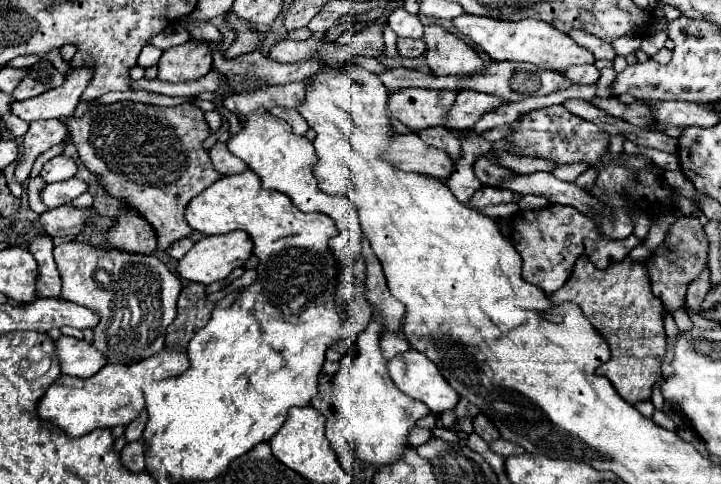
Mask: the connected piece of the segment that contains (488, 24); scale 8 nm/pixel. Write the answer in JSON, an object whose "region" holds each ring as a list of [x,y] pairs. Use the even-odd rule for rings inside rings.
{"region":[[[460,15],[452,21],[456,31],[474,45],[478,45],[492,61],[526,61],[540,69],[554,69],[566,71],[572,65],[594,63],[596,59],[584,47],[580,47],[570,35],[554,29],[552,25],[538,21],[538,19],[524,19],[524,21],[500,21],[492,17],[476,17],[476,15]]]}

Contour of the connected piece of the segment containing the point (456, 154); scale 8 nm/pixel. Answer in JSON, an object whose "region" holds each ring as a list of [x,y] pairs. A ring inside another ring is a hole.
{"region":[[[432,127],[428,131],[420,131],[418,135],[424,139],[424,143],[446,151],[454,163],[460,159],[460,155],[462,155],[460,139],[458,139],[458,135],[452,135],[452,131],[446,131],[442,127]]]}

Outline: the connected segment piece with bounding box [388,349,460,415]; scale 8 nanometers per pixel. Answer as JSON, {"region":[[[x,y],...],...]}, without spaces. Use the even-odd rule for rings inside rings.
{"region":[[[408,349],[408,351],[400,353],[400,355],[396,355],[394,359],[390,359],[390,361],[388,361],[388,375],[392,377],[394,385],[396,385],[402,393],[406,393],[406,395],[412,397],[412,399],[418,399],[418,401],[426,403],[436,415],[454,409],[456,403],[458,403],[458,399],[460,399],[460,395],[458,395],[458,393],[448,385],[448,381],[440,375],[438,367],[436,367],[424,353],[420,353],[420,351]]]}

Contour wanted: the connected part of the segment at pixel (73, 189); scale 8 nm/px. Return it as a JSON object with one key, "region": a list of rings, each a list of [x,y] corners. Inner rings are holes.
{"region":[[[72,177],[68,181],[58,181],[58,183],[48,183],[48,187],[44,189],[44,203],[54,209],[54,207],[62,207],[66,203],[70,203],[72,199],[76,199],[78,195],[86,193],[88,191],[88,185],[78,179],[78,177]]]}

